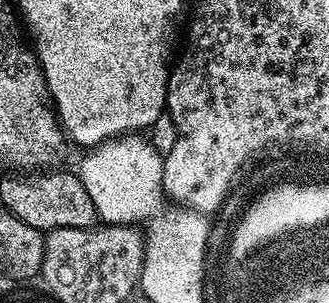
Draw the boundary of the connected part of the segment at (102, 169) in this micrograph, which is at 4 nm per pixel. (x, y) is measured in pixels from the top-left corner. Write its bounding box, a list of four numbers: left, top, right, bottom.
[78,135,164,225]

